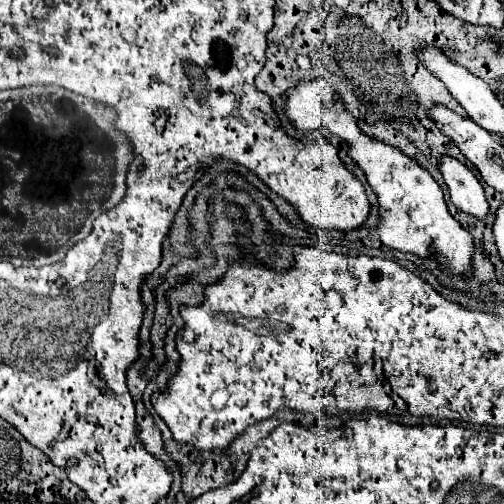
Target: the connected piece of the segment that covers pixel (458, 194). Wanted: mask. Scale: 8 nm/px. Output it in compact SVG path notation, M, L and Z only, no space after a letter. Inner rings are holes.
M442 156L440 172L450 190L450 198L454 206L476 218L486 218L488 200L486 200L482 184L472 174L472 170L450 156Z

